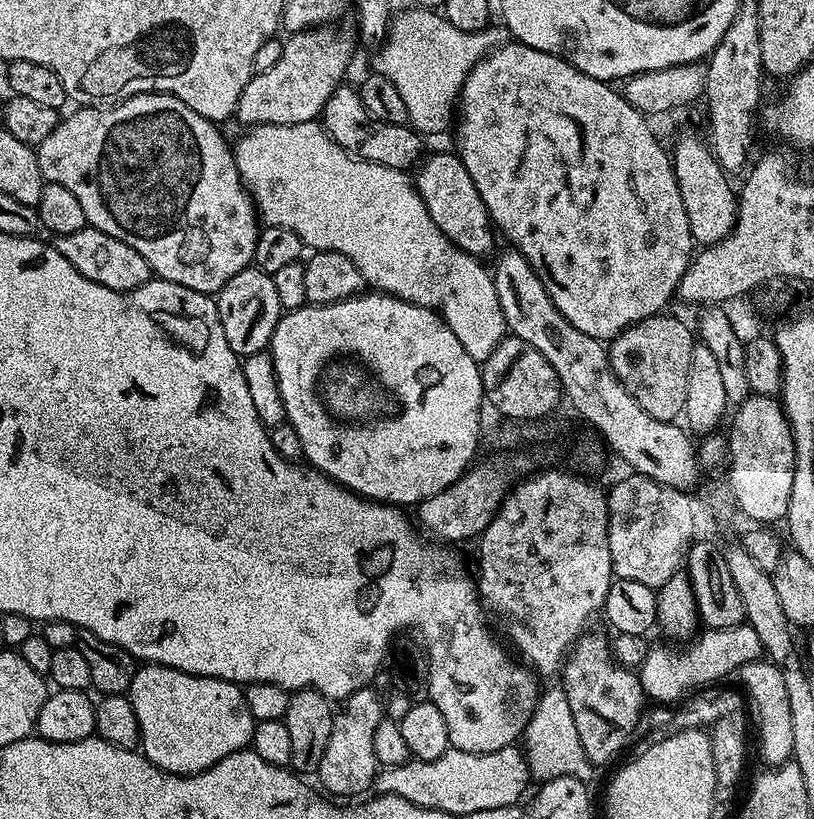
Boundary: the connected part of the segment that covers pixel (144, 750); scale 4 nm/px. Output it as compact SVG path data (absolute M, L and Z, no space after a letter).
M144 662L137 667L126 695L138 718L139 751L163 772L178 776L205 772L210 766L235 757L237 752L247 749L252 743L256 721L250 714L250 706L246 706L244 688L228 680L219 680L216 676L191 676L164 664Z

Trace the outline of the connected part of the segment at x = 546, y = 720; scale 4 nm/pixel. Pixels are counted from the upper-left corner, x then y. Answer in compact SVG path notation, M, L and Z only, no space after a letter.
M559 691L548 692L539 697L536 709L524 729L522 748L526 753L528 771L531 779L536 782L577 776L587 781L590 765L582 750L582 738L578 738L578 726L574 726L574 714L570 710L570 702Z

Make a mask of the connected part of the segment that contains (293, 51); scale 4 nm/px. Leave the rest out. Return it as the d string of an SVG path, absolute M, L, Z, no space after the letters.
M325 26L322 28L311 28L305 32L291 33L283 41L284 49L278 58L278 62L274 62L274 66L270 66L270 70L265 72L256 72L252 79L242 90L242 94L238 98L238 106L234 113L235 119L240 119L244 126L255 126L257 124L310 124L313 123L323 113L326 102L333 96L336 89L345 83L344 75L348 72L348 63L352 60L352 40L344 32L335 32L335 27Z

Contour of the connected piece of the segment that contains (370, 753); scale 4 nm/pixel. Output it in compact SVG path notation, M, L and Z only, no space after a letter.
M371 687L358 690L343 701L344 708L332 717L330 742L326 742L326 754L322 754L322 762L318 779L336 796L356 796L369 787L373 787L378 775L378 765L374 758L374 732L386 719L385 701L379 691Z

